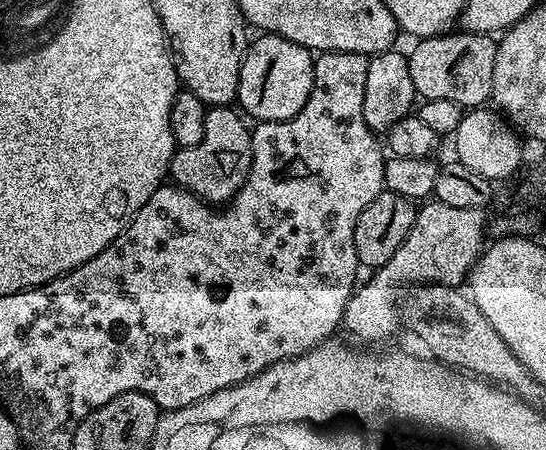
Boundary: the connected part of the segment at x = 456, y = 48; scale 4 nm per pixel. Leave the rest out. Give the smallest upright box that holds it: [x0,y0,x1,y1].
[407,31,499,107]

